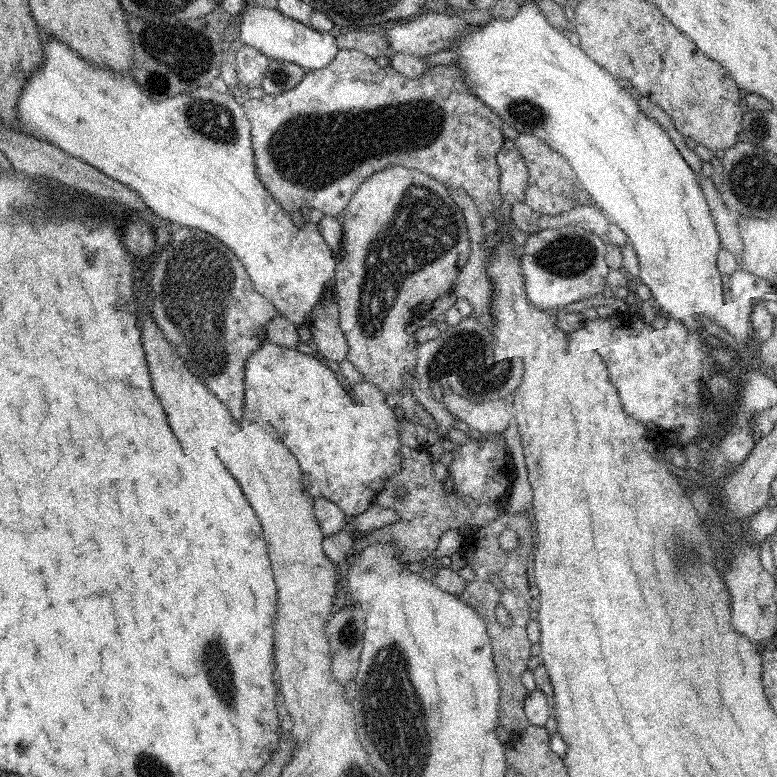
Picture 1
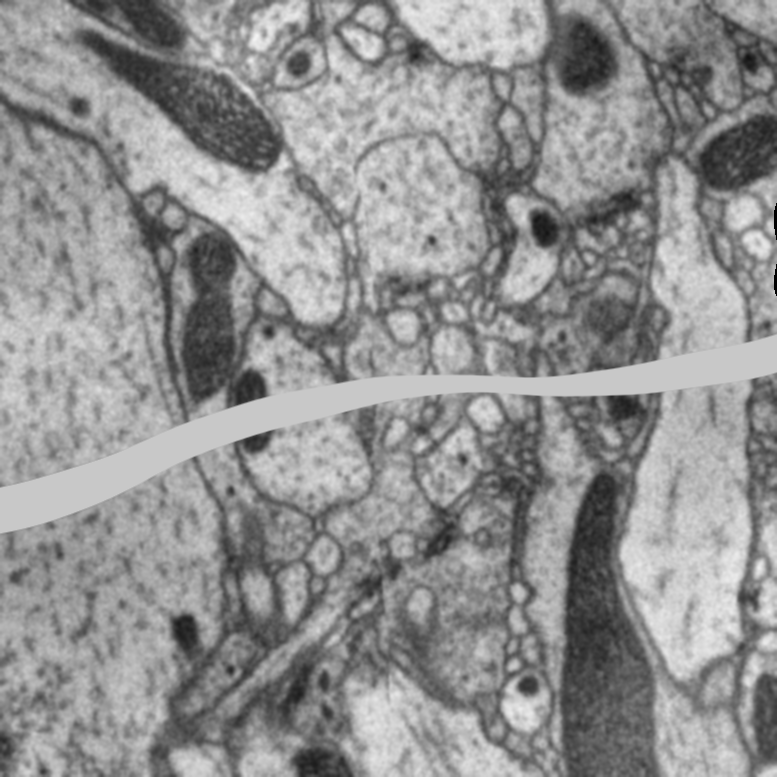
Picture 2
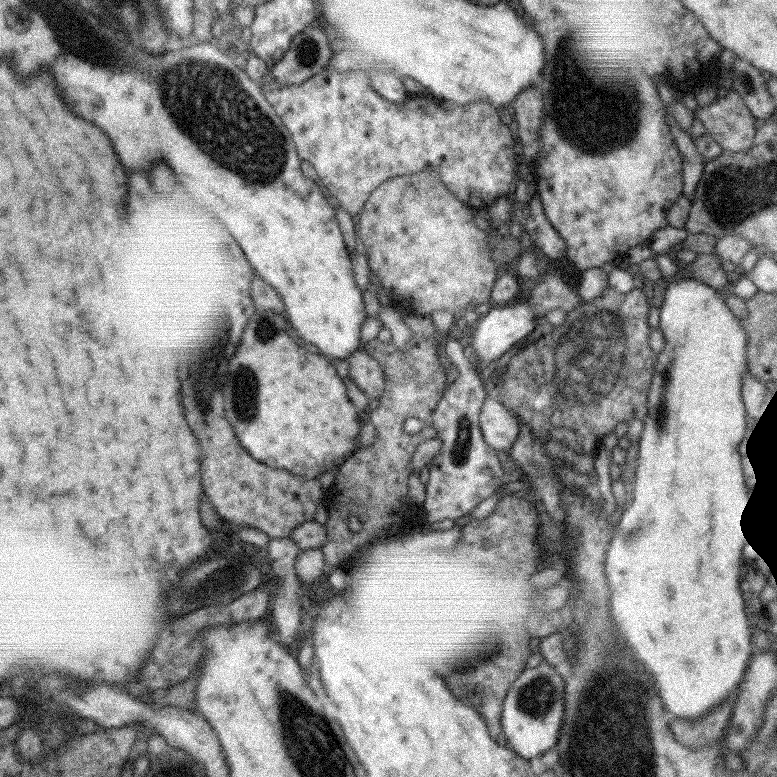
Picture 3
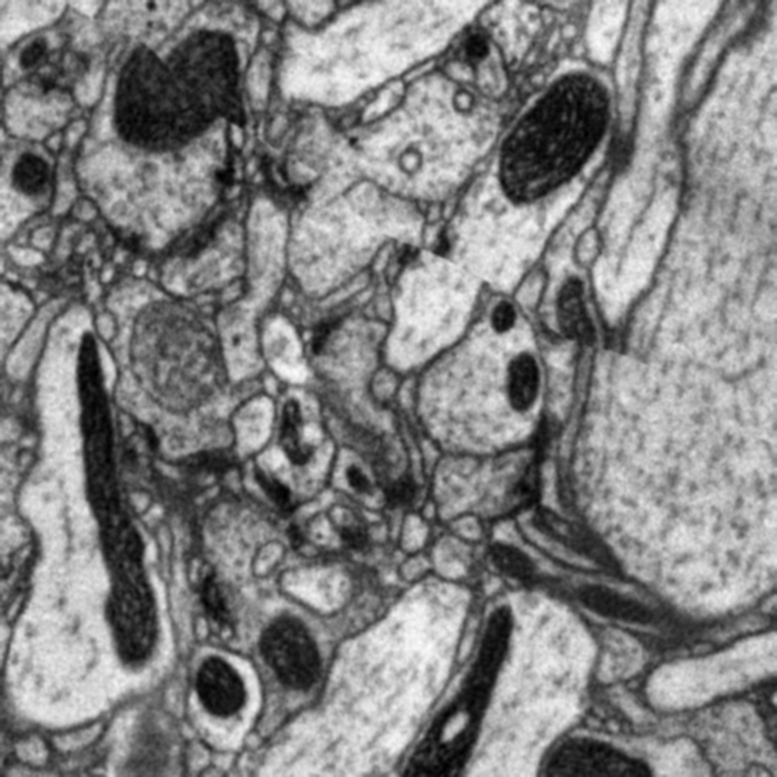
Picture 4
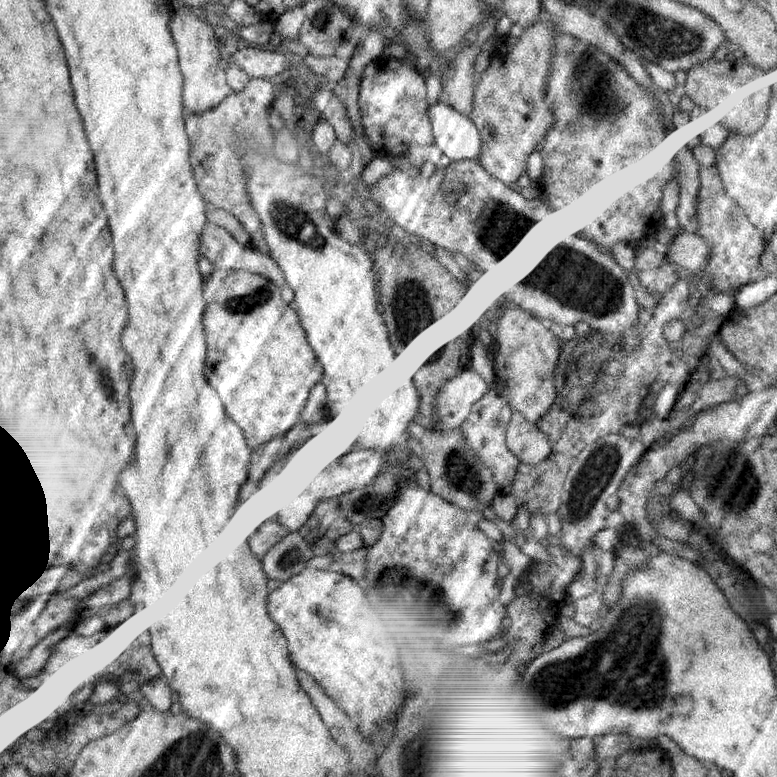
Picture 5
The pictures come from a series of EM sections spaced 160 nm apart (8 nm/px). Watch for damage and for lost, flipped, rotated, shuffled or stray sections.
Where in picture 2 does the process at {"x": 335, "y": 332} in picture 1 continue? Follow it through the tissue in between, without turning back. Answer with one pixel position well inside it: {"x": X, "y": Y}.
{"x": 358, "y": 362}

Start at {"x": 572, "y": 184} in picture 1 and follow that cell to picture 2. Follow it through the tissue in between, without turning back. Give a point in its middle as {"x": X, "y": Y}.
{"x": 528, "y": 95}

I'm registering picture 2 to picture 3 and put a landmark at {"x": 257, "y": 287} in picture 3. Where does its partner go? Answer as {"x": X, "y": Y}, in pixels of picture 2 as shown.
{"x": 255, "y": 283}

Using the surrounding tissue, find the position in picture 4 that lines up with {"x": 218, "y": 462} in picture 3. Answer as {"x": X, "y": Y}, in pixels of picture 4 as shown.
{"x": 545, "y": 454}

